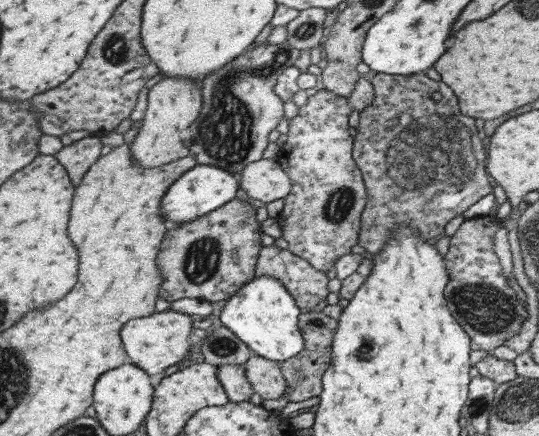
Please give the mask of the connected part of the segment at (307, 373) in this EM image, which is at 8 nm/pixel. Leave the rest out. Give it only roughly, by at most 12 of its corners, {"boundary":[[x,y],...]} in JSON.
{"boundary":[[302,313],[305,349],[282,361],[290,402],[317,397],[338,320]]}

